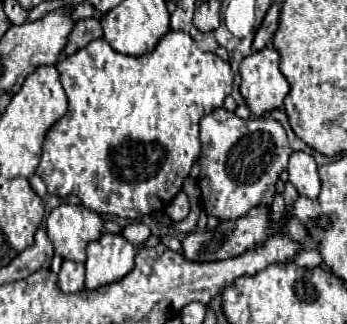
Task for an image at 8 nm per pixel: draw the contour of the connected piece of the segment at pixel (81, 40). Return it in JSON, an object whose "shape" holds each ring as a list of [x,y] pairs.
{"shape":[[[87,18],[87,20],[79,20],[73,26],[73,32],[69,34],[69,44],[65,44],[65,52],[63,56],[71,56],[77,50],[85,48],[91,40],[97,40],[103,36],[101,24],[97,18]]]}

